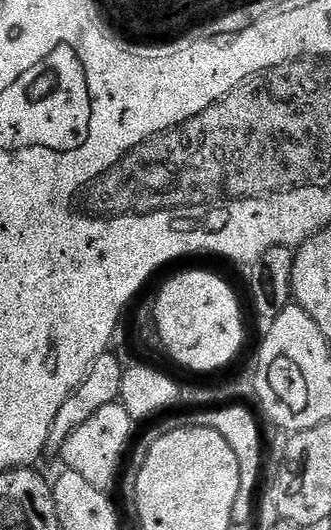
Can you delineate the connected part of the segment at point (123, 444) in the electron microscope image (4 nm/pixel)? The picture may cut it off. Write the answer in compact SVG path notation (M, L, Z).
M122 402L105 404L105 408L98 410L94 416L89 416L89 420L85 420L85 424L81 424L81 428L77 428L77 432L73 432L69 440L65 440L61 451L61 459L63 458L64 462L62 465L89 480L93 488L114 491L113 488L115 486L116 489L117 479L125 462L125 455L133 442L131 429L133 429L132 420L129 412L125 412Z

